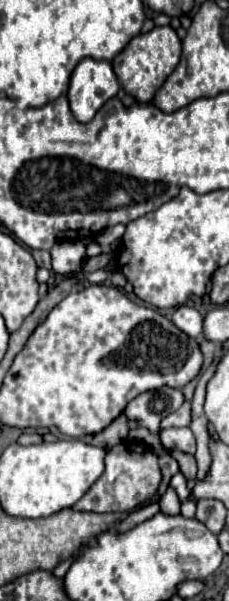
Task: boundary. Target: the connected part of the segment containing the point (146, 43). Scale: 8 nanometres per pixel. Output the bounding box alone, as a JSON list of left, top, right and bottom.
[112,25,182,103]

